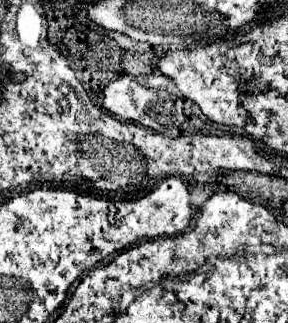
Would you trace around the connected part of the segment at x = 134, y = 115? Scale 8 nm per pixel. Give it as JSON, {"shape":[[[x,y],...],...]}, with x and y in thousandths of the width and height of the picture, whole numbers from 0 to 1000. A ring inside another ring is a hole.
{"shape":[[[413,238],[399,251],[385,251],[365,276],[358,276],[358,331],[413,362],[413,368],[448,368],[448,375],[469,375],[483,387],[503,387],[559,418],[608,418],[622,387],[642,375],[642,356],[635,356],[635,307],[594,294],[587,282],[538,282],[538,276],[517,276],[517,269],[497,269],[483,263],[469,245],[455,238]]]}

